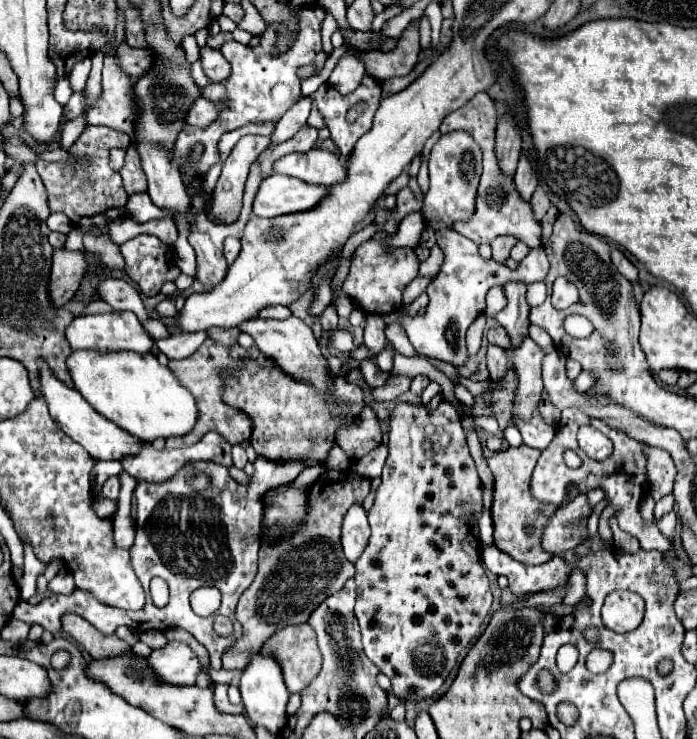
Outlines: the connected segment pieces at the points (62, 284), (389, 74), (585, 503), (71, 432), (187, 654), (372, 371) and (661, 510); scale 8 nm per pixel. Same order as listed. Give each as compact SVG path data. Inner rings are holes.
M63 248L55 250L49 278L49 294L51 294L51 304L55 308L61 308L65 302L73 298L83 280L85 270L87 270L87 260L83 258L81 252L67 252Z
M411 24L399 36L393 52L365 52L361 56L365 60L366 74L380 80L409 74L419 60L419 50L419 26Z
M579 494L571 504L557 510L549 520L543 534L543 548L553 554L561 554L577 548L589 538L587 518L591 516L591 506L587 494Z
M39 360L39 366L41 366L41 384L43 384L43 398L47 400L47 406L49 406L49 412L51 412L51 418L57 422L57 426L75 442L79 442L89 454L91 458L95 460L123 460L131 454L139 454L141 450L141 444L135 436L131 436L129 432L125 432L123 428L119 428L117 424L113 424L111 420L107 420L105 416L101 416L99 412L95 412L87 402L85 398L65 386L63 382L59 382L51 370L47 370L47 364Z
M171 640L161 650L153 650L147 660L161 680L179 686L193 686L195 676L201 668L197 654L185 642L177 640Z
M363 359L360 361L360 370L366 383L372 389L383 386L390 373L381 372L373 360Z
M671 494L663 496L663 498L655 504L655 516L657 516L657 518L661 518L665 512L671 512L671 510L673 510L673 504L675 504L675 500L673 500L673 496L671 496Z

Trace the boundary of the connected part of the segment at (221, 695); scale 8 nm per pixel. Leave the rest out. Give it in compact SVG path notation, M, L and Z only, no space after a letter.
M218 683L215 684L214 689L214 703L217 709L223 713L230 714L242 714L243 705L234 705L229 701L228 698L228 684Z

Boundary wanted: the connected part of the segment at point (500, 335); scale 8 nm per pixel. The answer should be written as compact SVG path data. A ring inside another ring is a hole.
M501 326L489 328L487 340L489 340L489 344L507 344L509 342L509 338L507 338L507 334L505 334L505 330Z

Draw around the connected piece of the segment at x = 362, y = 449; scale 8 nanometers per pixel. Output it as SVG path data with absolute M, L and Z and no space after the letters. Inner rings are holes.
M365 408L351 426L343 426L337 434L339 446L351 460L359 460L381 444L381 427L375 412Z

